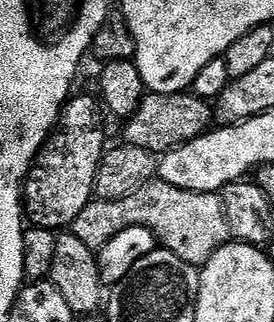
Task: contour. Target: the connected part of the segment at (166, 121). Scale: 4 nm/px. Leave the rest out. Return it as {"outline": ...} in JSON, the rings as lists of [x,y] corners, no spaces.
{"outline":[[[147,92],[136,112],[125,122],[125,143],[151,151],[159,157],[203,135],[212,123],[212,109],[207,100],[187,92],[154,94]]]}

